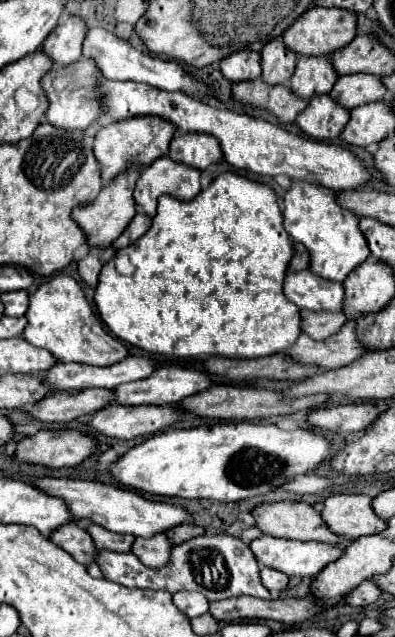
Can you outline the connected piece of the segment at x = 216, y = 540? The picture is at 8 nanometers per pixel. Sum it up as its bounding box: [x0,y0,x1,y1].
[95,535,269,601]

